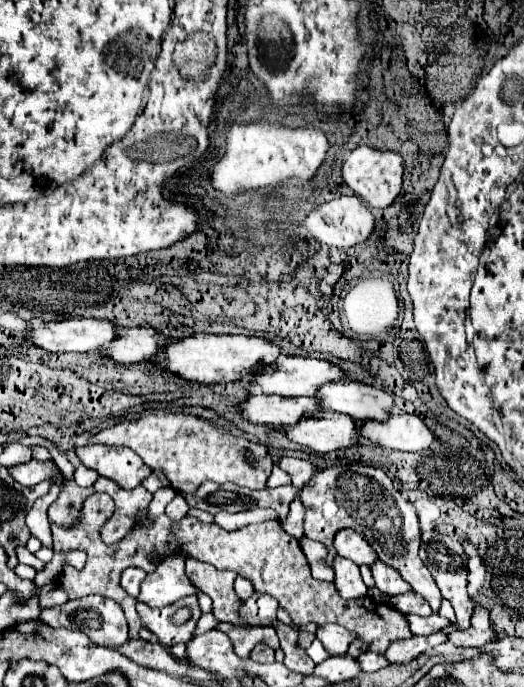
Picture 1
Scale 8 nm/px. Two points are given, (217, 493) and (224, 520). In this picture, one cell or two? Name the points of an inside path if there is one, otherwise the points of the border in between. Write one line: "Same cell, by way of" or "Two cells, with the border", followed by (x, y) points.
Two cells, with the border (215, 515), (223, 511), (235, 514), (244, 510), (261, 508), (274, 509), (279, 517)

